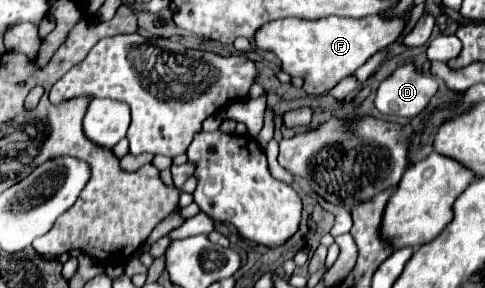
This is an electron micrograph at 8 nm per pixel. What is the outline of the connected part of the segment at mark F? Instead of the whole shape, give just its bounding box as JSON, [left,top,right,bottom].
[255,18,403,96]

